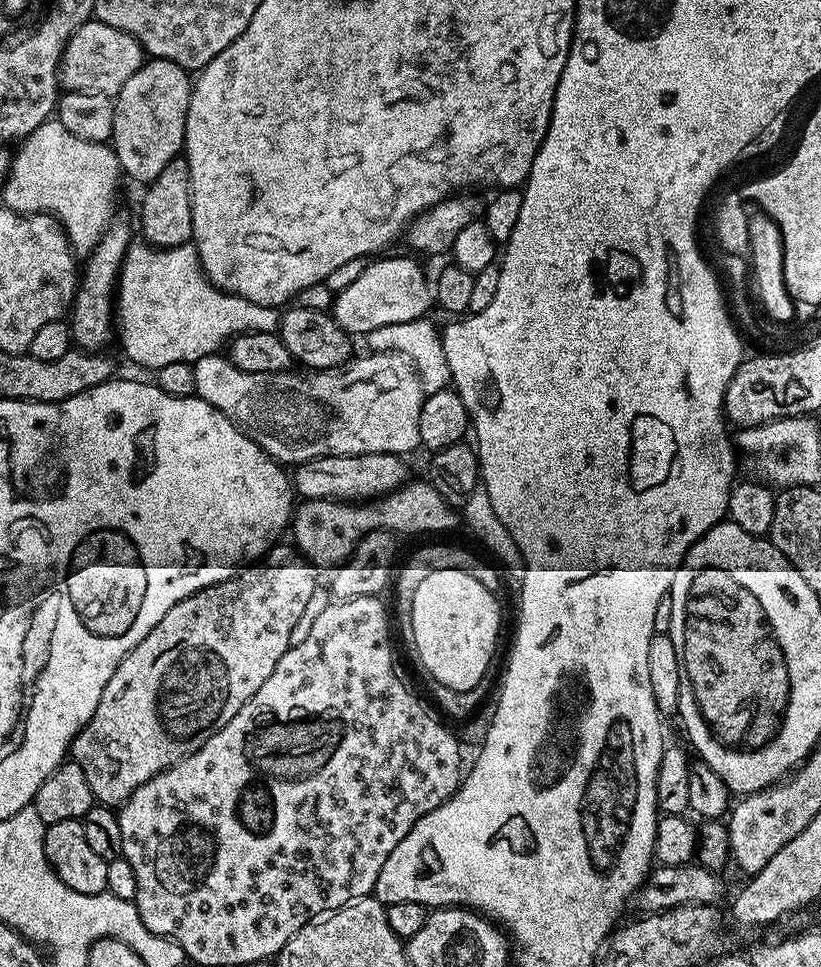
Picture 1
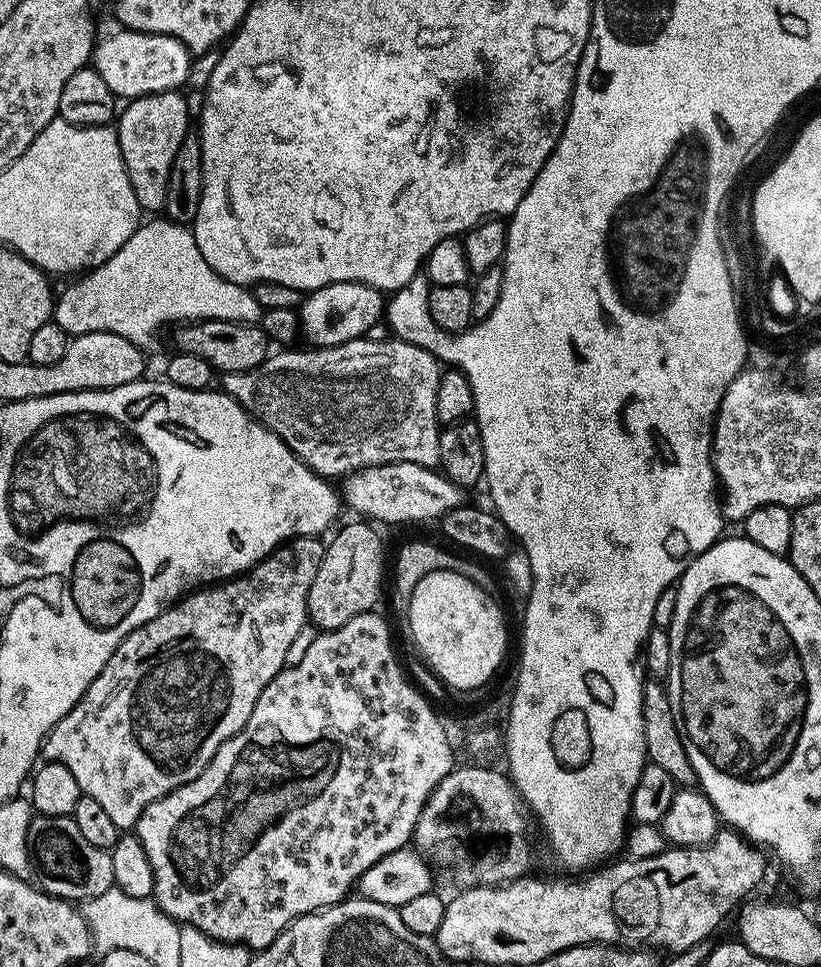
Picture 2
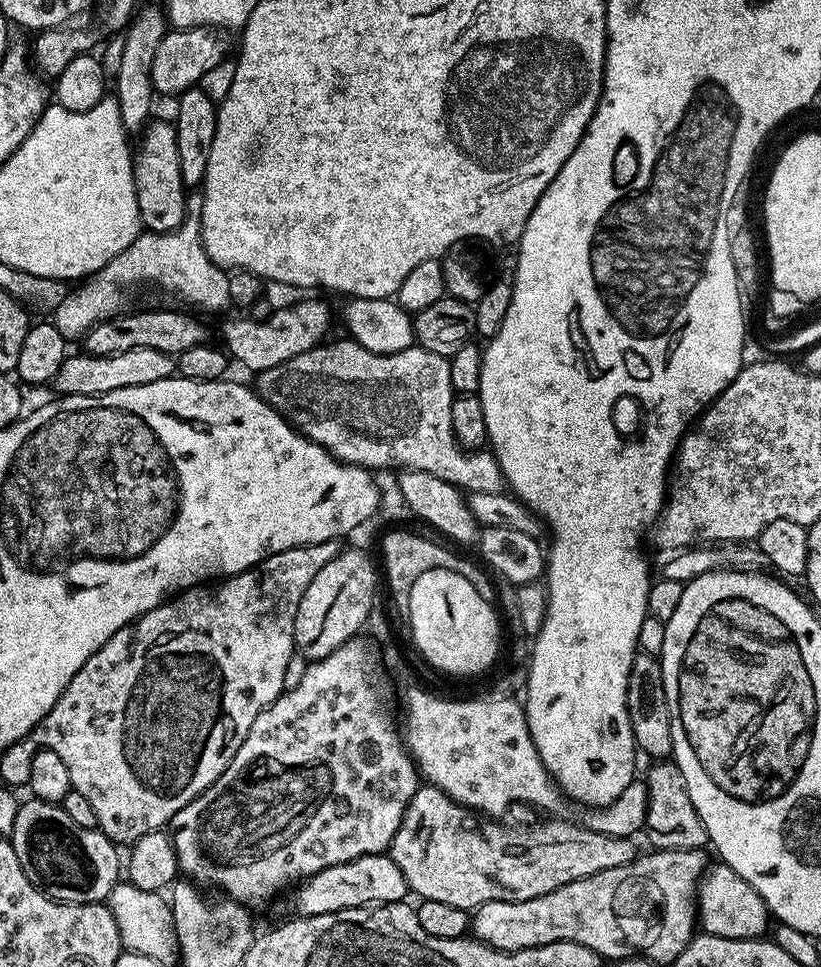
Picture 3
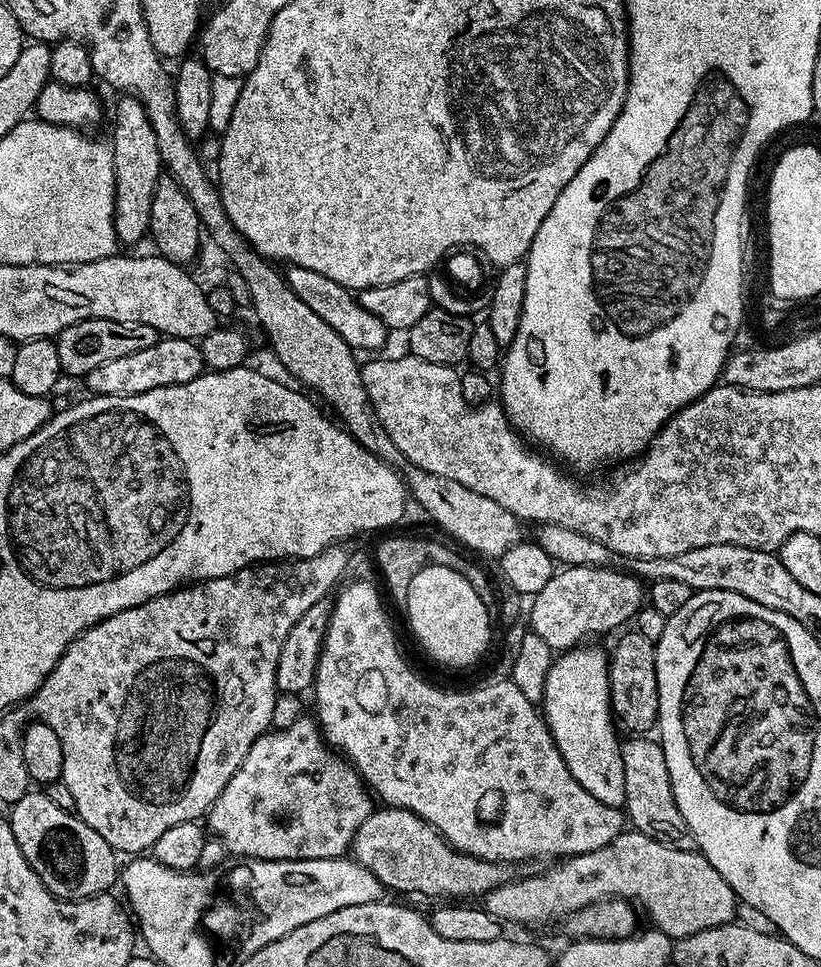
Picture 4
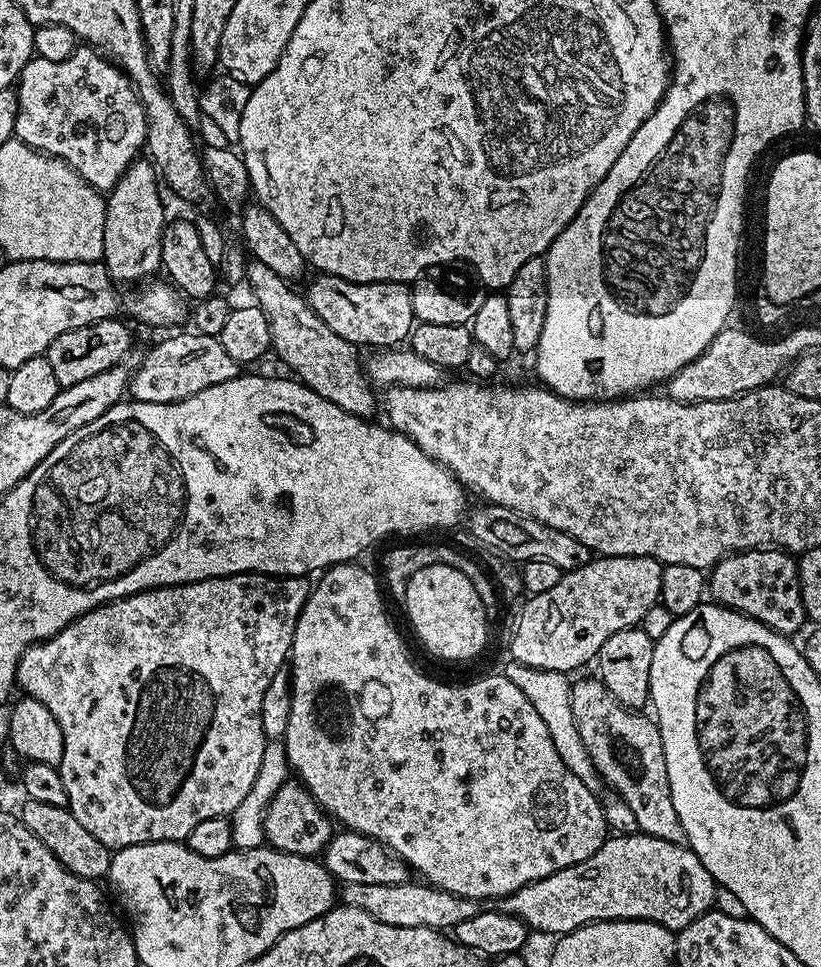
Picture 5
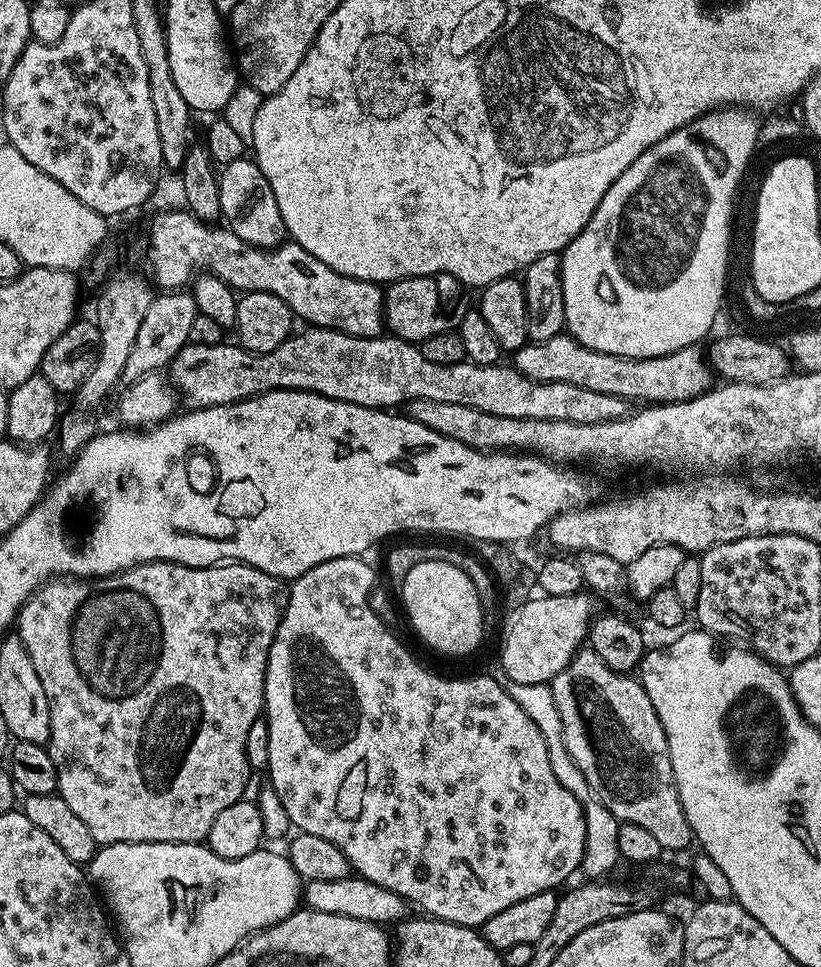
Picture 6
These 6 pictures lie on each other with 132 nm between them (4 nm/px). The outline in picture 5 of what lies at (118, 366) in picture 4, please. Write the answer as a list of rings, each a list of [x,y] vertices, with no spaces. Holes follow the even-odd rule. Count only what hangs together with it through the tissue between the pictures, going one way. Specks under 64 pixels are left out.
[[[195,331],[180,332],[177,336],[168,336],[160,340],[144,356],[144,361],[131,373],[127,395],[132,400],[143,404],[169,404],[190,398],[198,394],[198,390],[206,390],[206,386],[218,386],[218,382],[226,382],[230,378],[241,375],[242,365],[234,362],[226,350],[222,350],[222,342],[214,336],[202,336]]]

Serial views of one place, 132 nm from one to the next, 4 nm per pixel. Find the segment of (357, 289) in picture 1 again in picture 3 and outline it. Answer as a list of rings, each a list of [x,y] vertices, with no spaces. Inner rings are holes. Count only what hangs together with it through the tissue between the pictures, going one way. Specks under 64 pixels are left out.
[[[300,300],[297,304],[292,304],[289,308],[277,307],[272,315],[264,320],[252,320],[243,318],[243,320],[228,320],[221,326],[220,332],[224,335],[222,341],[229,357],[233,361],[240,360],[244,368],[249,368],[252,374],[262,370],[270,370],[282,362],[290,362],[290,358],[298,358],[298,354],[306,354],[306,350],[319,348],[324,336],[328,332],[328,304],[324,300]]]

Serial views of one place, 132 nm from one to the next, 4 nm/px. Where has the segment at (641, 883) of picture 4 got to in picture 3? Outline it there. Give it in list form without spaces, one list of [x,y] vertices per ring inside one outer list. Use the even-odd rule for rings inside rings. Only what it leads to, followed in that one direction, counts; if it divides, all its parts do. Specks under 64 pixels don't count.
[[[716,862],[700,877],[698,889],[698,924],[709,936],[734,938],[735,940],[759,940],[768,928],[770,913],[764,899],[756,893],[754,886],[746,882],[730,866]]]

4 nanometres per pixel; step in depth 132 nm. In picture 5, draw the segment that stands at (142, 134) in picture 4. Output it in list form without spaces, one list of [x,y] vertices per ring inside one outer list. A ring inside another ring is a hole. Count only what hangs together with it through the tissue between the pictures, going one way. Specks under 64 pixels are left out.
[[[137,158],[125,170],[112,191],[107,193],[102,263],[112,275],[113,281],[121,285],[132,284],[135,280],[147,281],[161,271],[162,234],[165,225],[162,199],[159,198],[161,185],[156,166],[151,159]]]

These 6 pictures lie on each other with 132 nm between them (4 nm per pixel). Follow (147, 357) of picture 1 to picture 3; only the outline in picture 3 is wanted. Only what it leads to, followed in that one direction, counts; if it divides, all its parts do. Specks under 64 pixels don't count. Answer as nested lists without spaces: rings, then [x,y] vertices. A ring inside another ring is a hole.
[[[192,195],[186,200],[184,221],[173,232],[141,231],[138,239],[130,242],[122,254],[102,266],[102,270],[98,270],[95,276],[87,277],[83,283],[69,291],[62,304],[50,316],[51,323],[56,325],[58,334],[62,334],[64,340],[79,341],[95,324],[121,315],[125,307],[124,291],[135,284],[157,284],[162,291],[193,304],[188,305],[193,309],[205,308],[208,312],[220,312],[229,307],[229,273],[218,267],[206,254],[204,243],[200,240],[202,202],[199,195]]]

